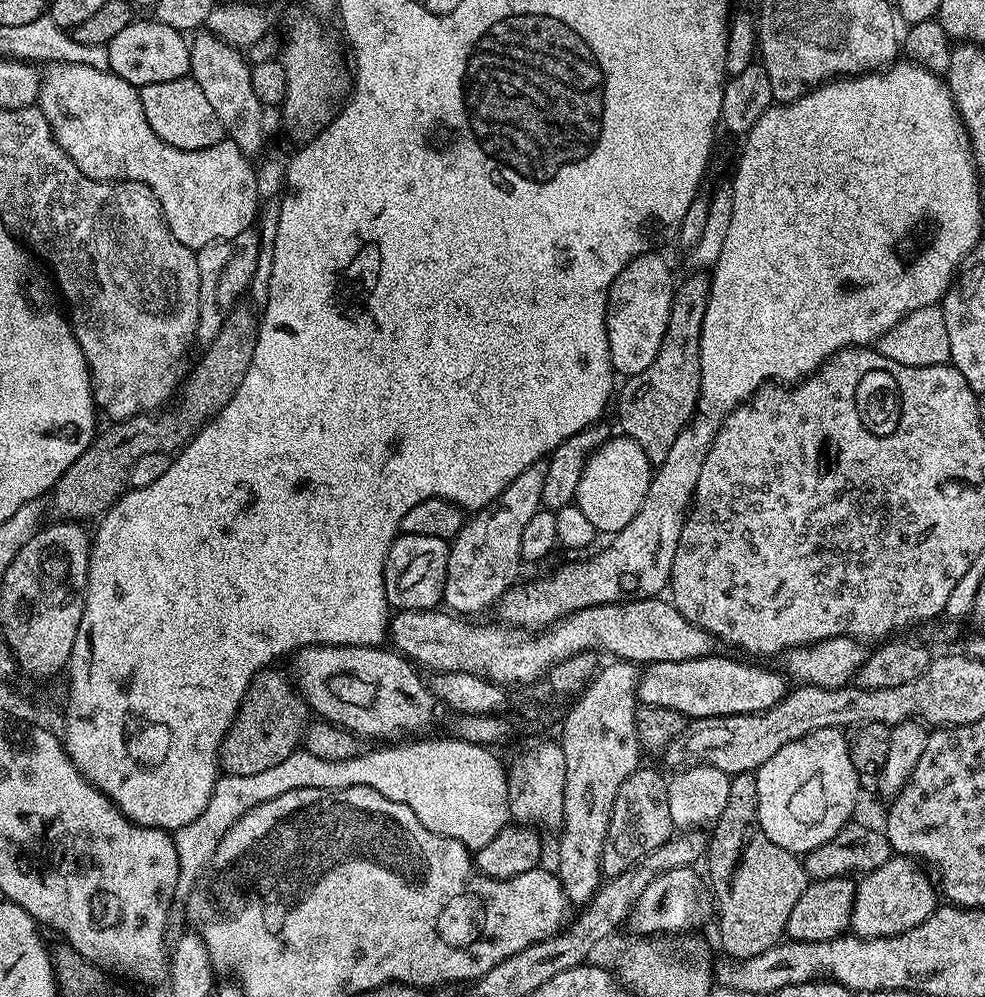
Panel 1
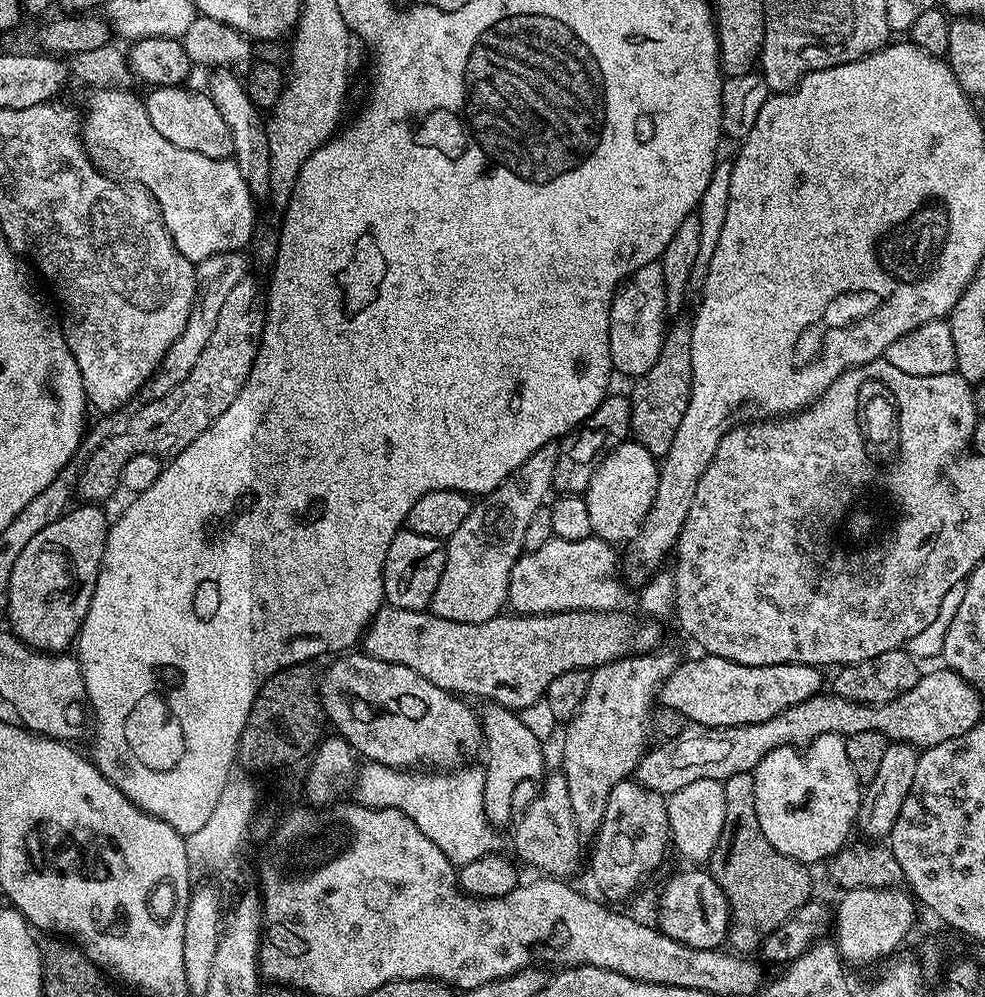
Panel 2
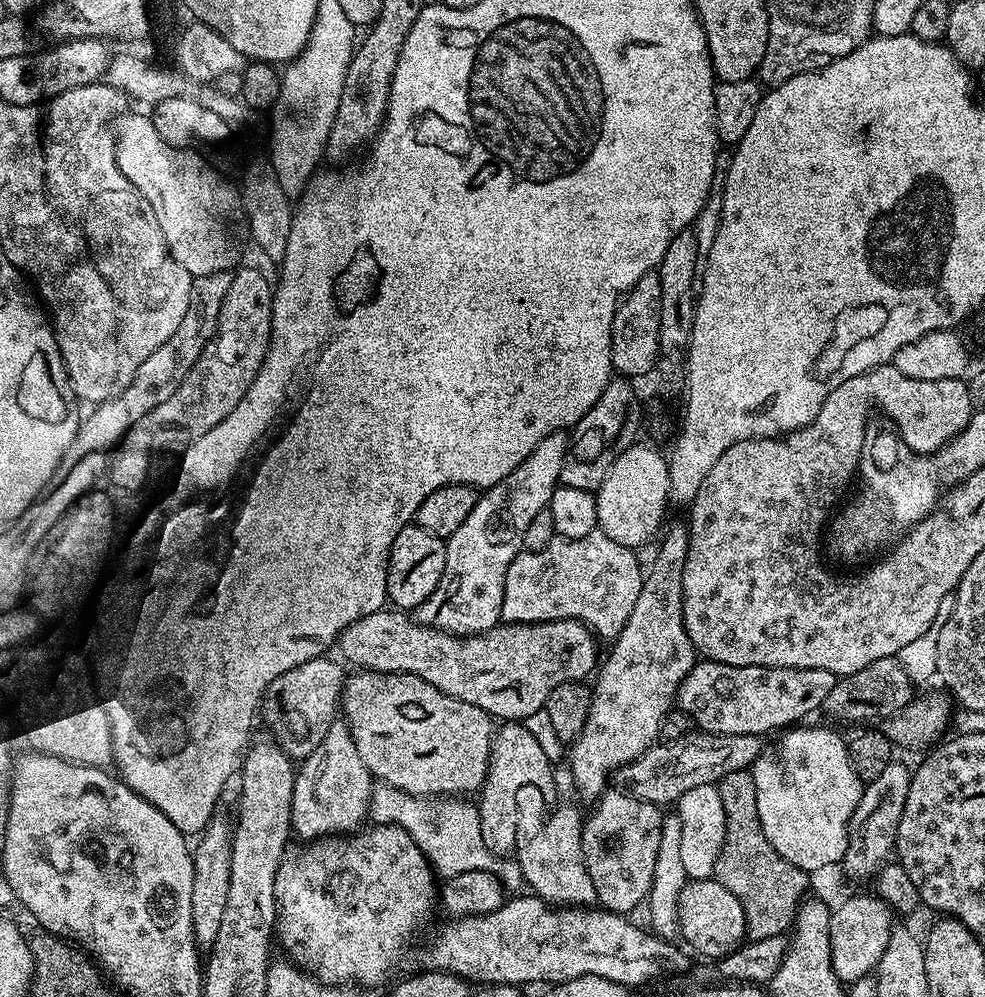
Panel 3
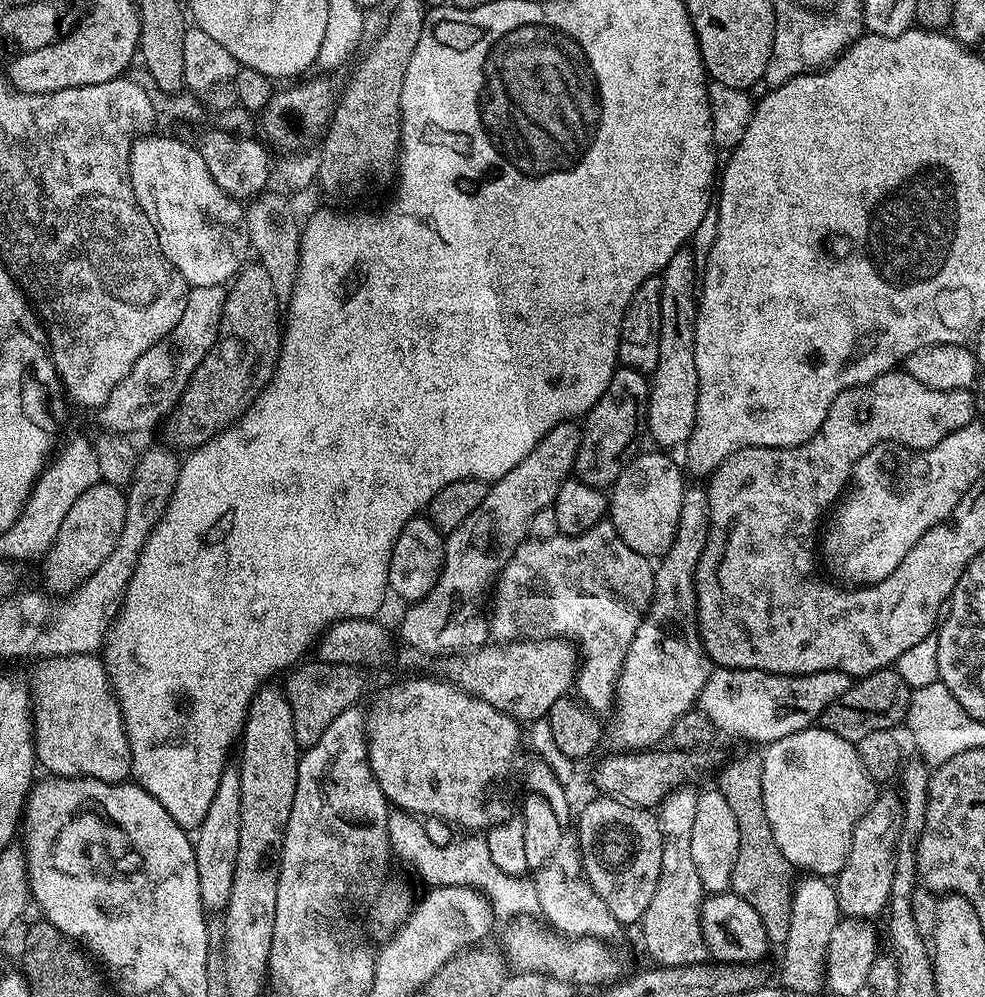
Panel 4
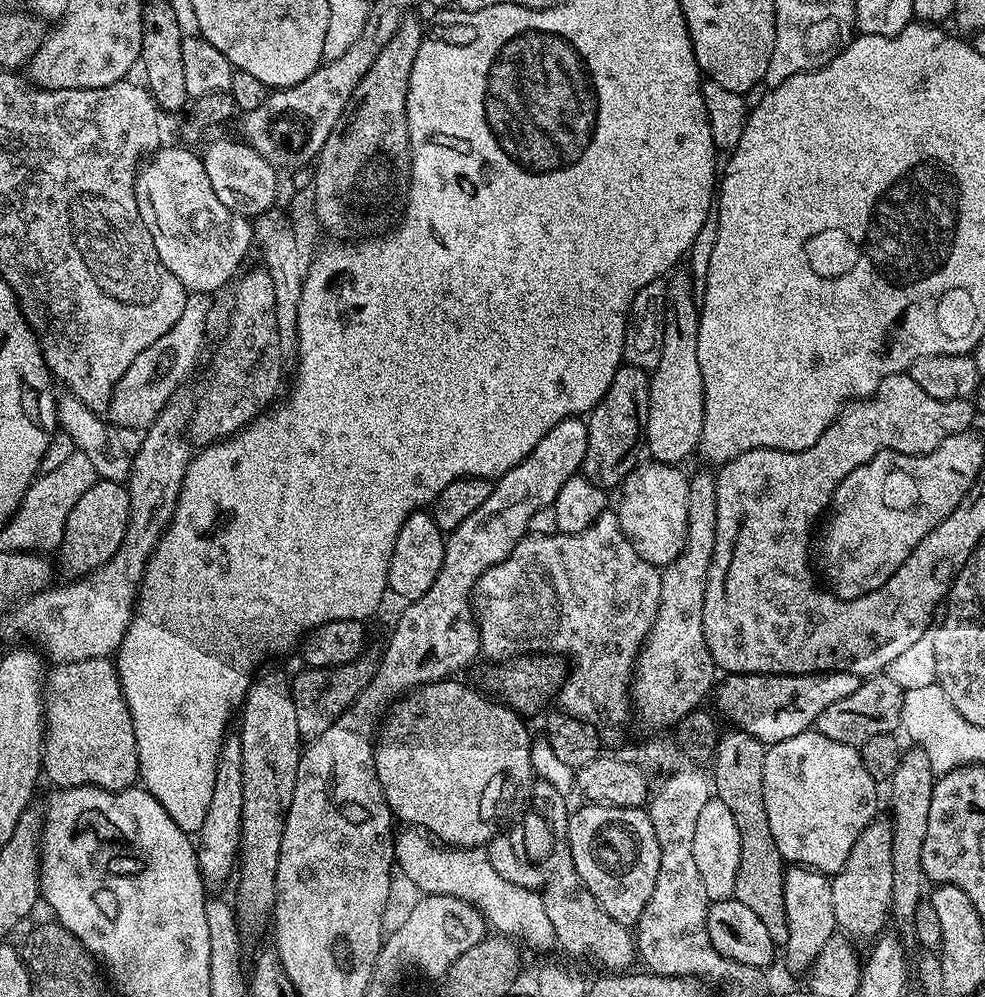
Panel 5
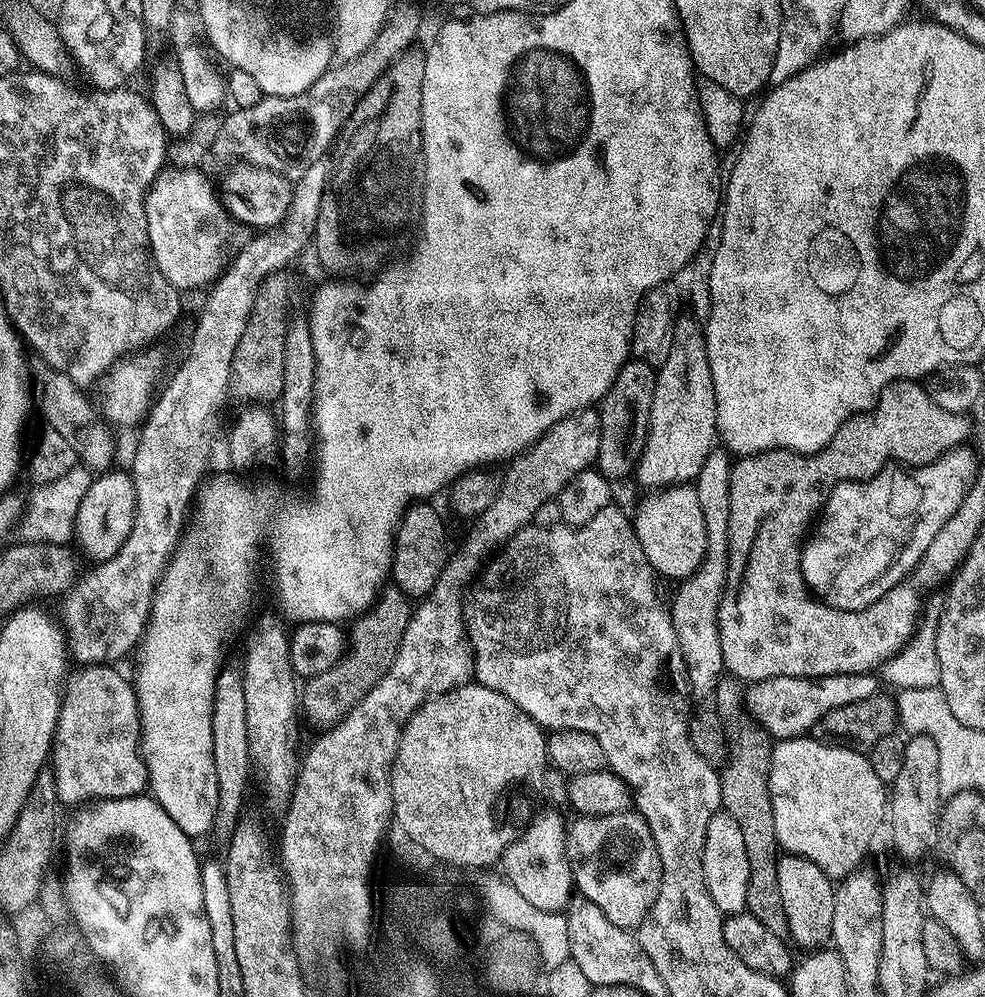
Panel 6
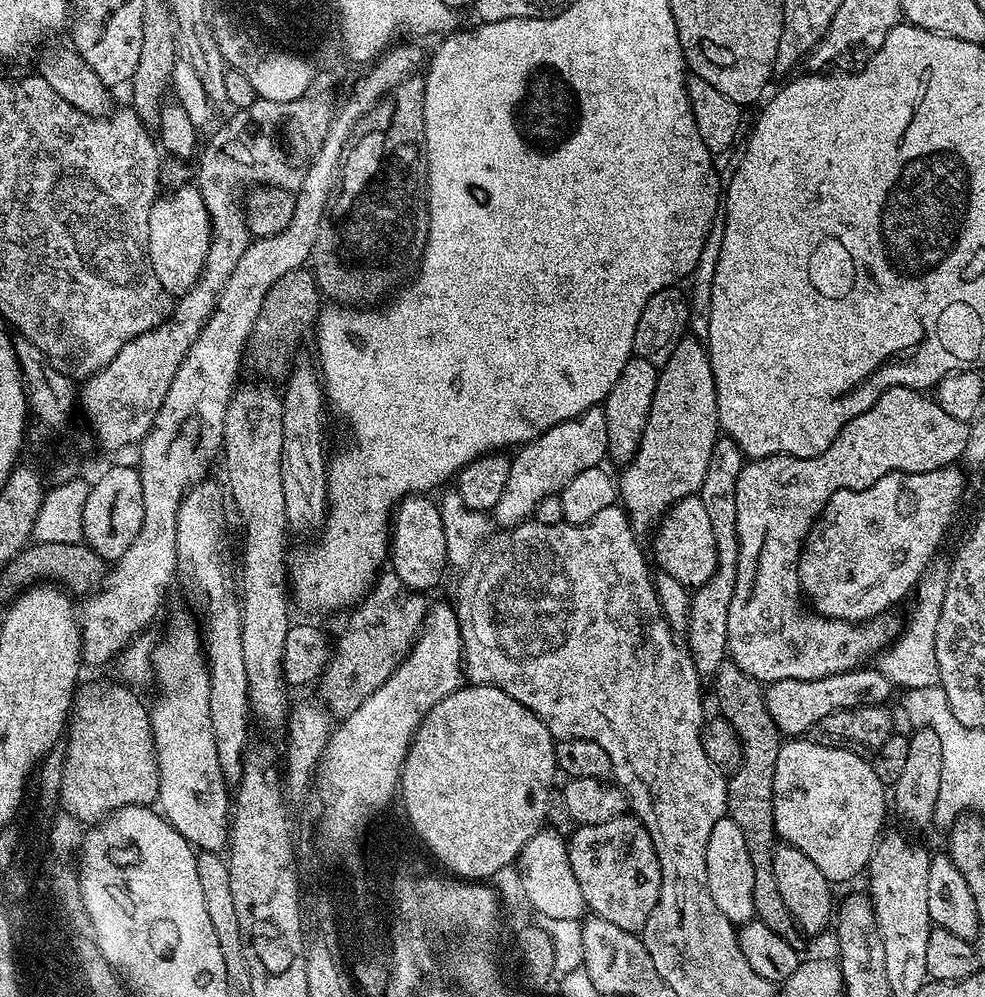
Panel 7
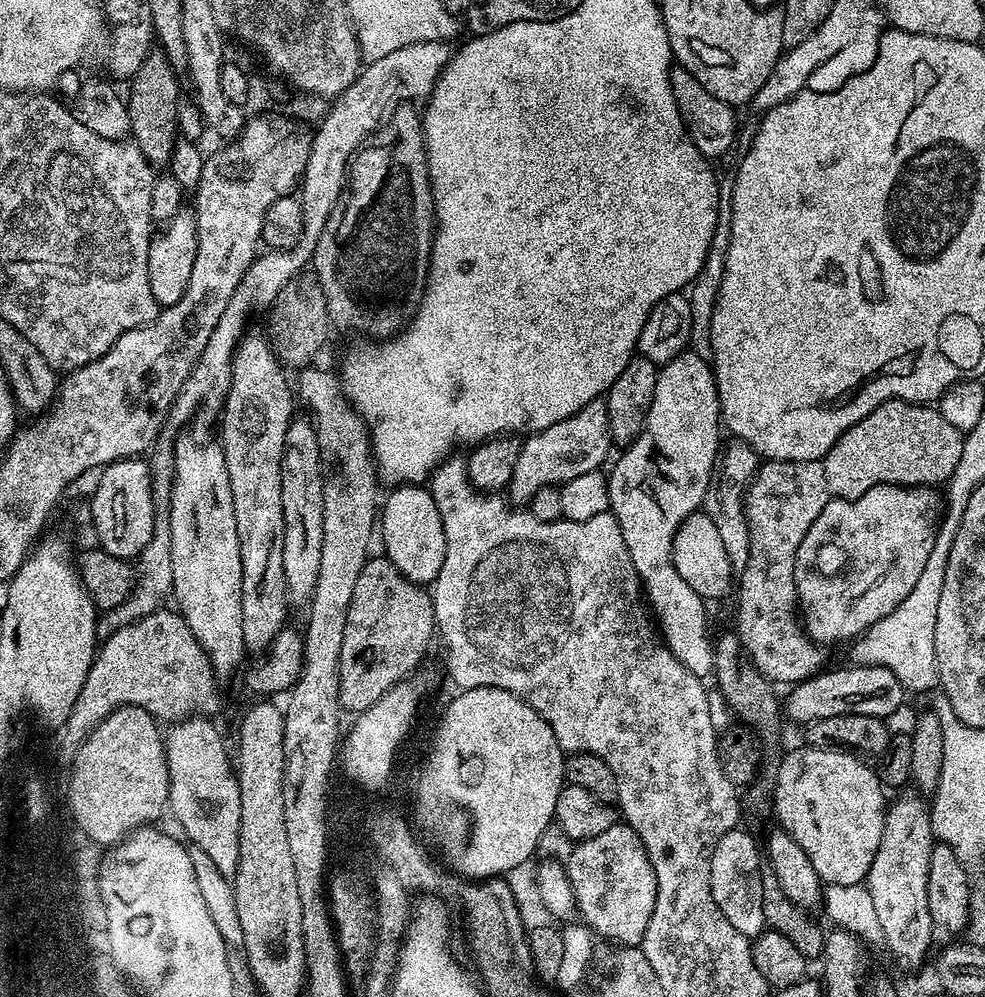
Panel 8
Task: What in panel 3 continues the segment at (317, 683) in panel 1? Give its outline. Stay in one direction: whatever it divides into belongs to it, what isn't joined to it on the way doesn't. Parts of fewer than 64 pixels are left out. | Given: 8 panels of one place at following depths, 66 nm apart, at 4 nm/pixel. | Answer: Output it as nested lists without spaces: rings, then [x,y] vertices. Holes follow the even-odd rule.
[[[356,670],[345,679],[344,694],[342,697],[342,712],[346,717],[346,723],[354,738],[354,746],[358,746],[358,755],[362,757],[362,762],[366,762],[366,770],[381,785],[397,788],[411,796],[421,798],[456,798],[461,794],[476,794],[484,784],[487,778],[488,759],[491,757],[491,744],[494,735],[494,720],[487,712],[483,712],[478,706],[470,706],[470,702],[462,702],[453,696],[442,694],[430,682],[418,678],[414,674],[405,672],[369,672],[367,670]]]

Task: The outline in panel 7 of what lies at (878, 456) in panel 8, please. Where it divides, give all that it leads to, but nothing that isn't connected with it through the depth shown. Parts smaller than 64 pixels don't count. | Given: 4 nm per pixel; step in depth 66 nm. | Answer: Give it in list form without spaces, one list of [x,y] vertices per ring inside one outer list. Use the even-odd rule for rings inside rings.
[[[894,386],[890,390],[883,392],[870,406],[868,412],[863,412],[854,417],[846,426],[842,426],[839,435],[830,442],[830,446],[822,454],[802,458],[801,456],[761,456],[752,458],[745,463],[743,470],[738,474],[738,490],[736,491],[736,529],[738,530],[738,564],[736,566],[736,581],[734,582],[734,594],[730,598],[728,607],[728,617],[726,618],[726,634],[728,635],[727,659],[735,664],[742,674],[750,674],[750,678],[760,681],[761,685],[767,686],[778,682],[779,680],[813,680],[814,678],[826,678],[834,674],[849,672],[855,668],[861,667],[865,662],[871,661],[877,655],[880,649],[896,639],[902,631],[901,621],[896,621],[892,614],[881,614],[872,617],[871,620],[862,620],[853,622],[850,620],[829,620],[828,617],[820,615],[815,610],[809,610],[805,601],[802,599],[802,589],[800,586],[800,575],[798,566],[800,565],[800,551],[804,548],[804,541],[808,539],[808,534],[812,530],[816,519],[820,517],[820,511],[826,506],[828,499],[838,490],[843,488],[865,488],[870,486],[878,478],[882,478],[888,472],[929,472],[939,468],[947,468],[955,465],[957,461],[965,455],[967,450],[967,438],[969,425],[965,421],[946,414],[942,406],[931,395],[923,391],[907,388],[906,386]]]

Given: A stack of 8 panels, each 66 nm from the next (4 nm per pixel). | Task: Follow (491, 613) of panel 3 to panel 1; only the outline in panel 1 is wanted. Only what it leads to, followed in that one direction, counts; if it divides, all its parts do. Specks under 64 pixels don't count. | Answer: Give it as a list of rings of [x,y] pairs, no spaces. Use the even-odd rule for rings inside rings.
[[[541,462],[522,470],[494,502],[490,502],[485,508],[477,508],[465,519],[462,530],[456,539],[451,541],[448,550],[448,573],[446,574],[446,586],[444,587],[443,607],[453,614],[472,614],[468,612],[484,612],[488,607],[499,601],[502,593],[513,584],[517,583],[522,567],[520,551],[522,550],[522,529],[526,522],[534,518],[534,514],[541,511],[542,482],[546,478],[547,463]]]

